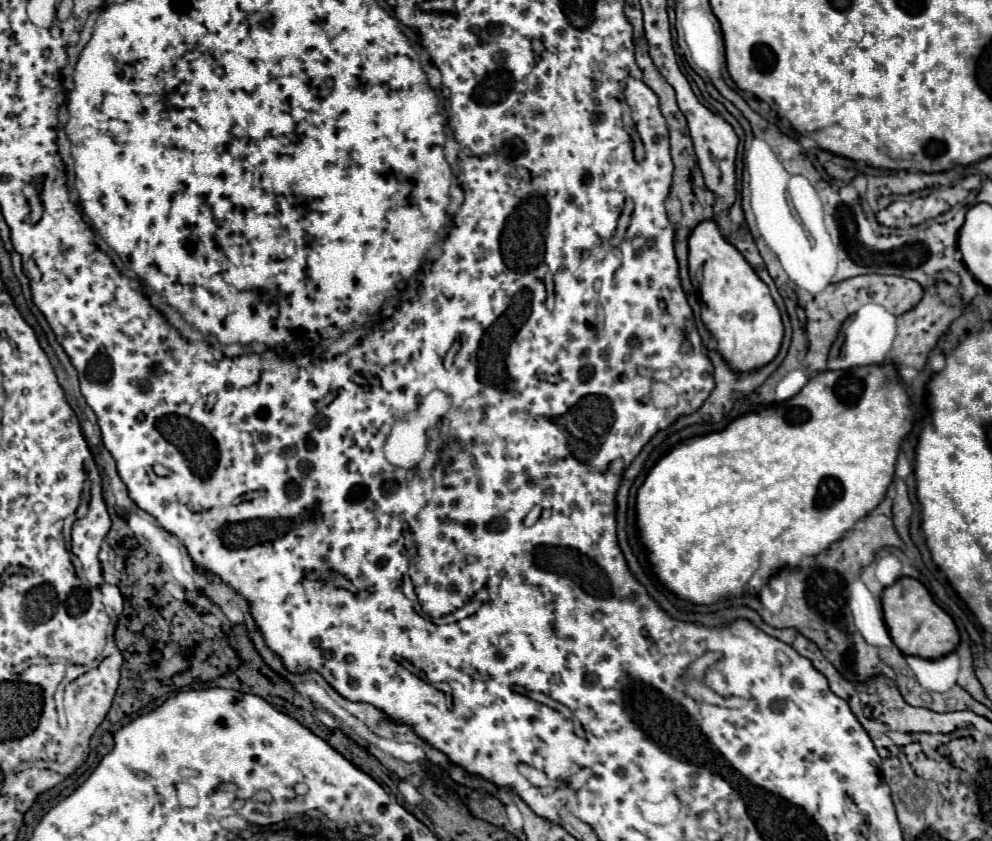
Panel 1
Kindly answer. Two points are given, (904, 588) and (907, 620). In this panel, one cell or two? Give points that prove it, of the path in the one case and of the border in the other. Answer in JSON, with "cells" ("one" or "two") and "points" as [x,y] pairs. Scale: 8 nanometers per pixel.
{"cells":"one","points":[[907,604]]}

